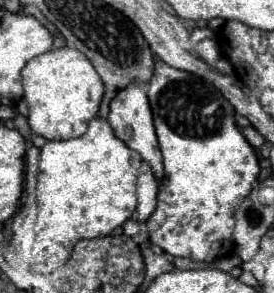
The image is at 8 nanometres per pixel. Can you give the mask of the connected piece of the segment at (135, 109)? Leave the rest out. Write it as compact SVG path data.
M129 85L121 91L117 91L117 95L113 97L113 101L109 103L109 125L113 127L115 135L133 151L137 151L145 161L149 161L149 165L155 171L155 177L161 179L163 177L163 163L161 163L161 151L157 145L157 137L155 137L155 127L153 127L153 115L151 115L151 107L149 107L149 99L143 91L141 85Z

